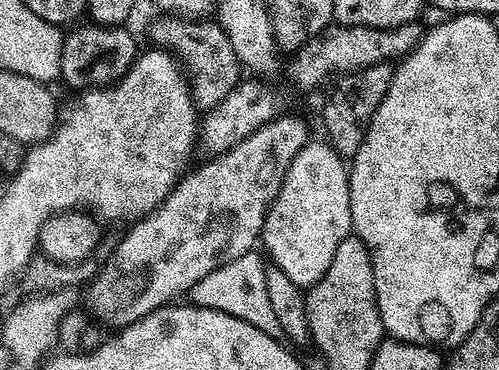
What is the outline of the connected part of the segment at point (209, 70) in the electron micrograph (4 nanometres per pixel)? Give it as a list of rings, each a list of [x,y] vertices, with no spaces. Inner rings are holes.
[[[157,16],[149,26],[149,38],[154,47],[166,50],[181,64],[182,71],[193,94],[193,105],[204,112],[225,99],[237,83],[242,81],[243,67],[237,61],[235,48],[227,40],[227,32],[216,20],[190,20],[176,16]]]

